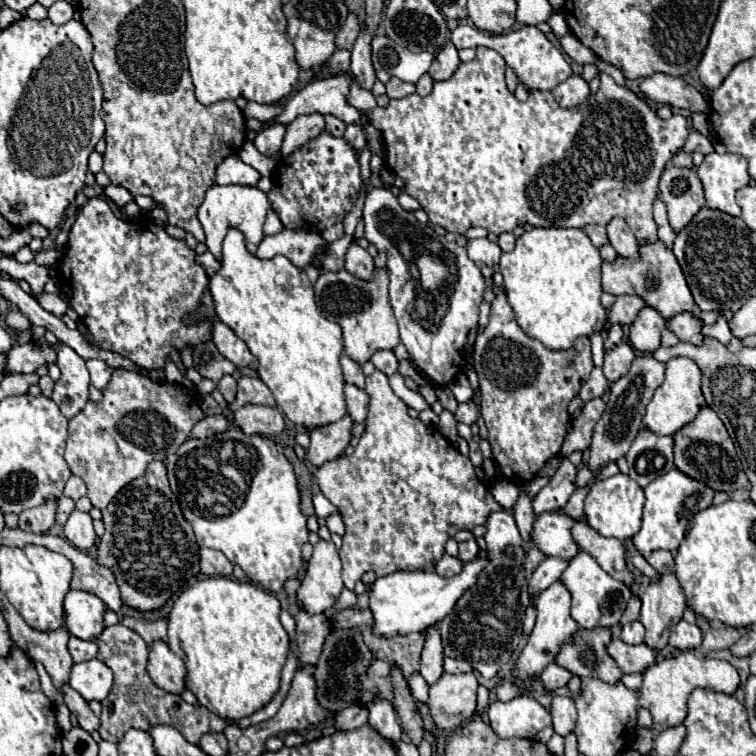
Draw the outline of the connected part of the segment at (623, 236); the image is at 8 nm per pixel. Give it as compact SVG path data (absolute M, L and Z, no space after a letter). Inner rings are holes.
M613 217L607 223L607 237L611 247L617 251L617 255L623 257L631 257L631 255L639 255L639 247L637 247L637 239L633 235L633 231L627 227L627 223L621 217Z

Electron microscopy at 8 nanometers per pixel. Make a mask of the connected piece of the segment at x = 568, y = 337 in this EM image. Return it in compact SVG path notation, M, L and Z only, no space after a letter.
M543 229L523 233L513 251L501 255L501 275L519 327L551 351L571 349L577 337L601 331L607 311L601 307L601 255L583 229Z

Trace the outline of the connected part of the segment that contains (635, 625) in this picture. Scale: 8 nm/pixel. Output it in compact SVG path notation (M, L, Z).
M633 621L629 625L623 625L621 639L627 645L639 645L639 643L643 643L643 635L645 635L645 627L639 621Z

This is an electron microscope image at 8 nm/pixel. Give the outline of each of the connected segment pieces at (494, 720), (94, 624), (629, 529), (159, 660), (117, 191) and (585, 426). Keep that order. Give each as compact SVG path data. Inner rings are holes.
M519 695L507 703L495 701L487 711L489 725L501 739L535 739L537 731L551 725L549 711L533 697Z
M69 591L65 597L65 627L71 635L93 641L105 629L103 615L107 611L105 603L87 591Z
M617 473L609 479L597 479L585 497L585 519L587 525L593 527L603 537L617 537L617 539L631 539L635 531L641 527L641 509L645 503L643 489L623 473Z
M163 641L149 643L147 673L157 687L169 693L179 695L185 689L183 679L187 675L187 669L183 667L183 661Z
M115 185L105 187L103 195L105 195L105 197L109 197L117 207L123 207L125 203L133 201L133 195L131 195L127 189L123 189L123 187L115 187Z
M591 399L585 403L581 415L577 415L573 423L569 423L567 437L561 447L563 457L569 457L573 451L585 451L591 445L593 429L601 419L603 411L605 411L605 403L601 399Z

